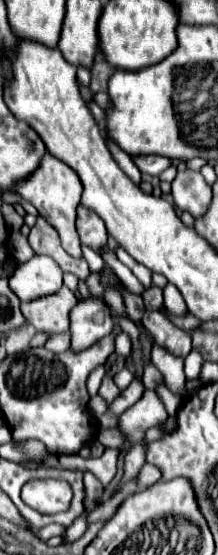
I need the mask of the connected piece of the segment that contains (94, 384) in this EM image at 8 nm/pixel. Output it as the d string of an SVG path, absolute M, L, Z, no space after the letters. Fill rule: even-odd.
M100 367L100 371L94 371L92 375L90 375L90 379L88 379L88 391L90 391L90 395L94 397L94 395L98 395L98 389L100 389L100 383L102 383L102 377L104 377L104 367Z

